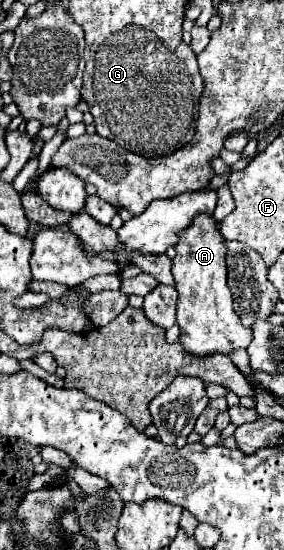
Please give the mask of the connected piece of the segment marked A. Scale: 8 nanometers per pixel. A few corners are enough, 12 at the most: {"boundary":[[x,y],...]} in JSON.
{"boundary":[[213,215],[179,235],[179,343],[197,357],[251,343],[233,309]]}

